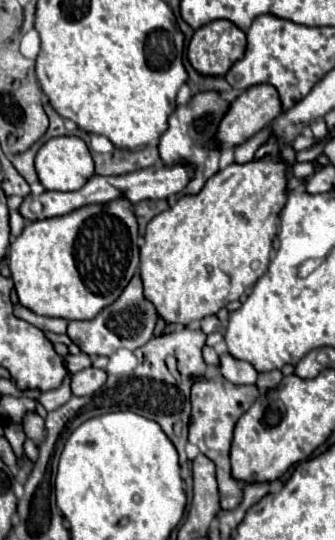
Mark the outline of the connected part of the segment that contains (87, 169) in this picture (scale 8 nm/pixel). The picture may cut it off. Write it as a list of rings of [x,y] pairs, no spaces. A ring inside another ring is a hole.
[[[57,136],[47,140],[37,156],[35,170],[47,190],[79,190],[95,172],[87,144],[77,136]]]

